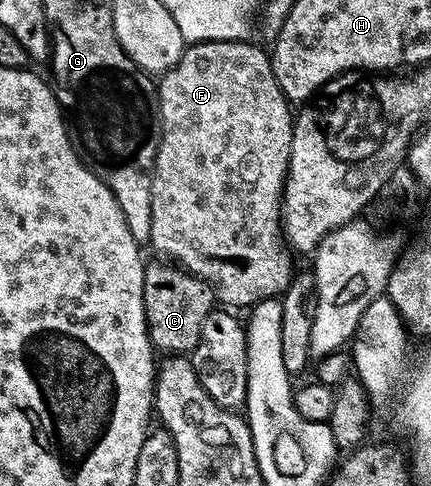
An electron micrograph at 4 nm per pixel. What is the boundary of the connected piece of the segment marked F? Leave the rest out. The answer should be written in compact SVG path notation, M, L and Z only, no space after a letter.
M252 40L194 41L186 44L179 63L175 63L175 67L171 67L166 73L160 74L156 82L157 114L161 116L161 138L159 151L155 155L151 183L151 235L148 244L153 245L154 251L157 252L155 254L201 277L213 289L216 300L225 307L254 306L268 297L280 298L295 276L294 254L281 228L281 196L285 194L285 172L289 169L295 113L275 79L270 54L266 50L264 53L259 46L253 44Z

